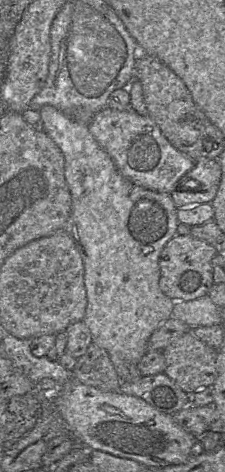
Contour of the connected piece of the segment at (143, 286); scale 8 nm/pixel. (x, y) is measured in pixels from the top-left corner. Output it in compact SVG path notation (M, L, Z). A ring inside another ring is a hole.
M45 105L39 110L43 122L43 131L53 140L64 156L65 179L71 194L72 204L70 215L64 225L65 231L74 241L84 265L84 284L86 288L87 305L83 321L89 328L92 335L92 342L105 349L110 356L119 356L125 361L135 365L149 350L148 343L152 333L167 319L172 316L174 302L166 296L159 287L160 267L159 256L165 244L177 234L179 224L177 218L177 207L169 193L158 192L140 185L137 185L124 177L117 169L112 158L103 150L91 135L88 124L81 124L73 121L64 113L53 106Z

